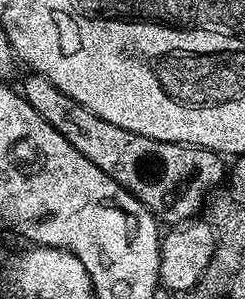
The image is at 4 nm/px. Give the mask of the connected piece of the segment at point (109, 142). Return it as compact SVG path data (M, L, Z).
M27 73L21 94L69 145L73 145L73 149L77 149L77 153L81 153L81 157L89 157L101 173L113 177L117 185L133 193L160 224L178 225L196 218L224 182L224 160L214 151L157 141L153 137L141 137L141 133L129 133L129 129L121 129L121 125L109 125L109 121L101 121L97 113L89 113L85 105L77 105L73 97L65 97L65 93L45 77Z

